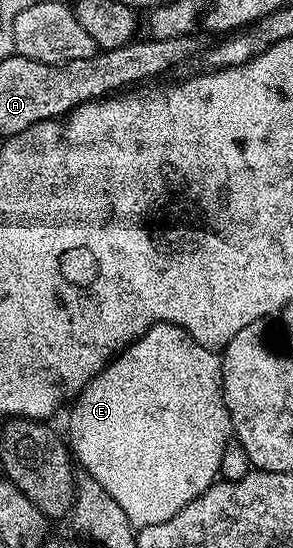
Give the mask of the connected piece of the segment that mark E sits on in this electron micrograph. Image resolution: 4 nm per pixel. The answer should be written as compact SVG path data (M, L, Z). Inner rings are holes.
M160 322L152 326L144 336L136 338L109 365L103 367L85 385L84 390L77 395L71 409L73 409L73 415L69 418L67 442L71 447L74 459L79 463L80 469L84 473L91 475L95 480L99 480L99 484L103 484L103 488L107 488L107 496L111 496L111 500L115 500L115 504L119 504L119 508L123 508L123 513L127 515L130 526L134 528L150 526L151 524L163 524L163 520L171 520L171 516L175 516L175 512L179 512L188 502L195 500L203 492L207 492L207 488L218 481L223 452L234 437L229 409L223 400L221 354L218 351L203 348L183 328L166 322Z

